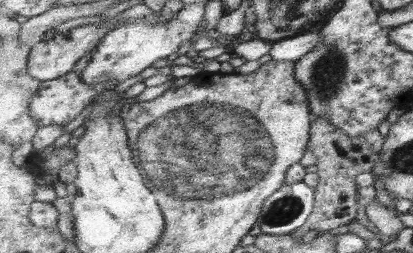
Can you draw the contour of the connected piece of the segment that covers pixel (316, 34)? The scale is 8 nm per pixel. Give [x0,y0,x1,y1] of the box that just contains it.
[270,29,322,62]

